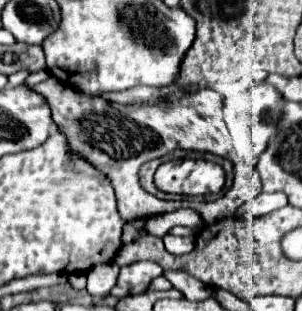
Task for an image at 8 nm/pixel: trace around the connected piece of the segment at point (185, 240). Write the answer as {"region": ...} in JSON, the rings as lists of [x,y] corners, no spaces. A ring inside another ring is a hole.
{"region":[[[164,235],[164,245],[172,255],[184,255],[194,249],[194,237],[174,237],[174,235]]]}

